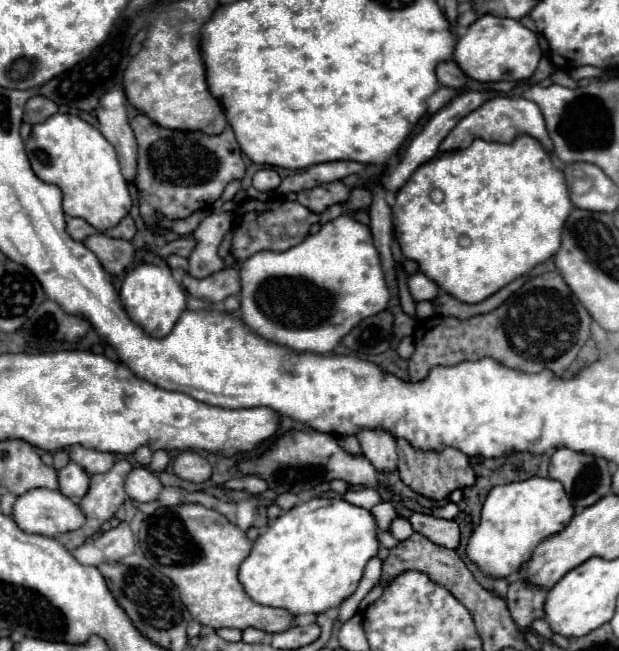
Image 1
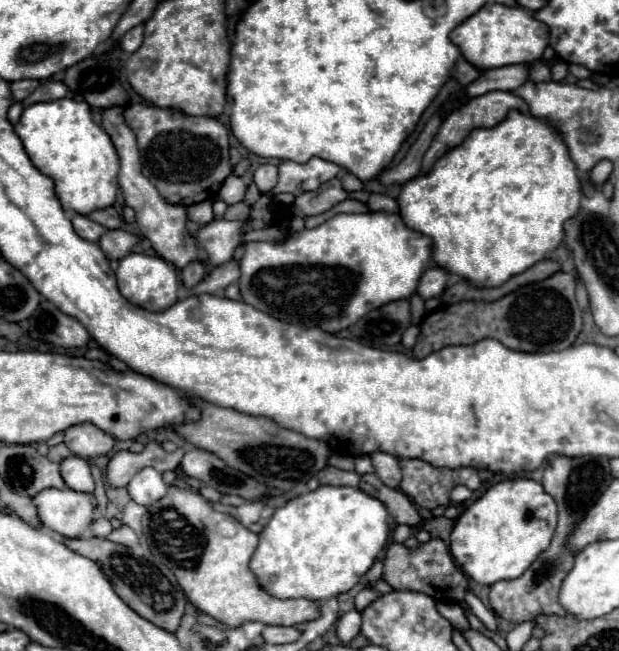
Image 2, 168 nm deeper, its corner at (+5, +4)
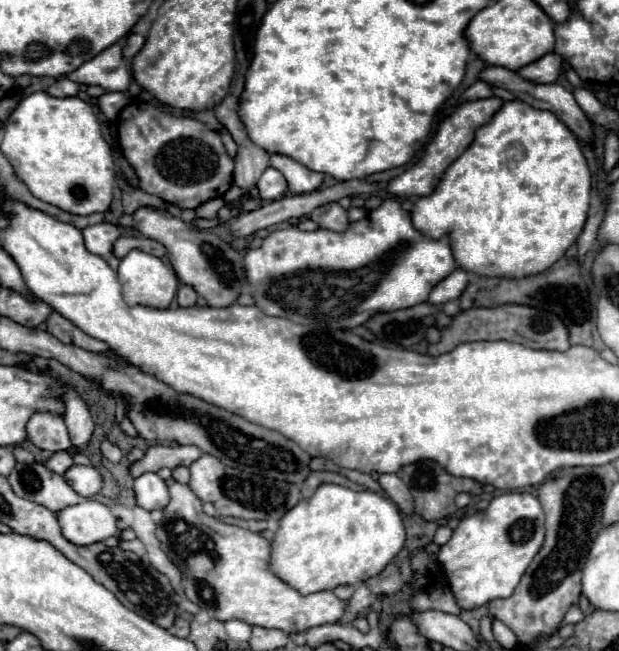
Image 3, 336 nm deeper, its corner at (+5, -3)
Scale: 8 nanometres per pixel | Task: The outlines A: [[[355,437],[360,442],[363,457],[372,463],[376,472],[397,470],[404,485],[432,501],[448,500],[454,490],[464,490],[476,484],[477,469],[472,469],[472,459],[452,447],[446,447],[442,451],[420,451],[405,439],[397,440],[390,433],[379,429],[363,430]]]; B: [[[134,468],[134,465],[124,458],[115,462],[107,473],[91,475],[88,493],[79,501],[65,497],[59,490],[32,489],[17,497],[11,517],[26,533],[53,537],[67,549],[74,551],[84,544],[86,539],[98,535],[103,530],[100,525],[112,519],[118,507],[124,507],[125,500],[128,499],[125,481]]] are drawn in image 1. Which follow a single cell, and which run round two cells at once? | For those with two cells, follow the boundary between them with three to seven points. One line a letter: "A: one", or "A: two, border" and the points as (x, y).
A: two, border (396, 439), (397, 455), (397, 470)
B: two, border (78, 501), (77, 504), (83, 512), (85, 520), (78, 528), (63, 532), (55, 538)

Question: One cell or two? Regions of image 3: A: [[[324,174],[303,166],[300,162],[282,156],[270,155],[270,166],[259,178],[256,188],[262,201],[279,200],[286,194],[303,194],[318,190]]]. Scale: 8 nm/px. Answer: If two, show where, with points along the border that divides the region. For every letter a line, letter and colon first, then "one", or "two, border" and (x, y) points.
A: two, border (270, 166), (275, 167), (282, 174), (286, 180), (288, 193)

